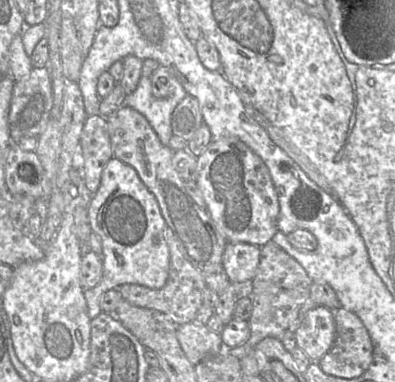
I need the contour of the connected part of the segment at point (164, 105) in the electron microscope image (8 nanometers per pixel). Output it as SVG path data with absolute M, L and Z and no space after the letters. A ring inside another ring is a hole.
M142 76L136 89L124 100L123 106L131 107L143 114L159 139L168 146L174 136L171 129L171 115L180 102L181 96L170 96L159 99L152 94L152 84L149 76Z

